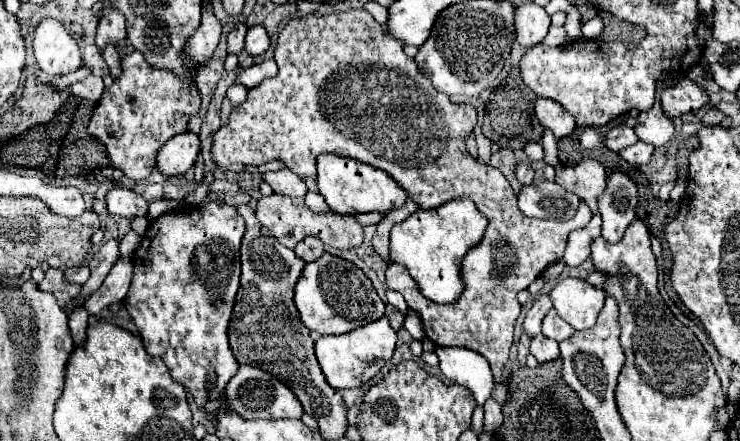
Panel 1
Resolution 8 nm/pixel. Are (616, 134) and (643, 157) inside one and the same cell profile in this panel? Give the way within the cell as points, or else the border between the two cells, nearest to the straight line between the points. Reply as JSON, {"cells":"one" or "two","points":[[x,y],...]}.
{"cells":"two","points":[[618,153],[621,150],[623,150],[623,148],[631,146],[631,144],[637,142],[638,139]]}

